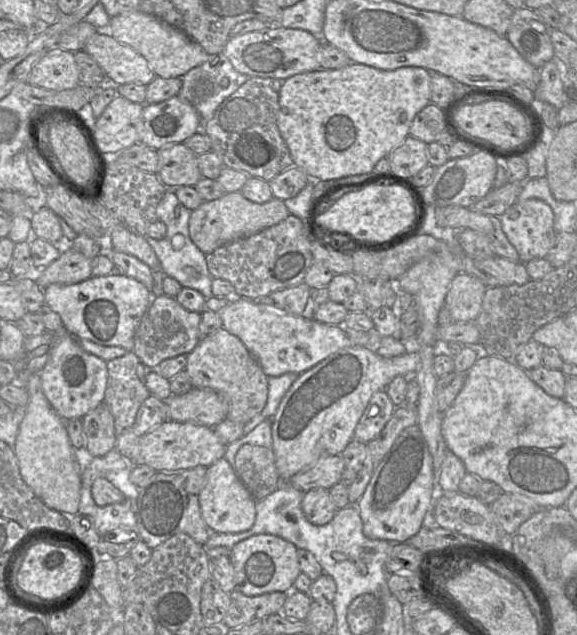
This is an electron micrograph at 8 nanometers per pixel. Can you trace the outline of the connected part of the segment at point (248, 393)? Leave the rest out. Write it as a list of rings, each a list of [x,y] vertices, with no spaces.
[[[224,328],[202,336],[196,347],[187,354],[185,370],[193,387],[211,388],[226,397],[229,405],[226,419],[235,423],[246,424],[266,405],[268,376],[242,341]]]

